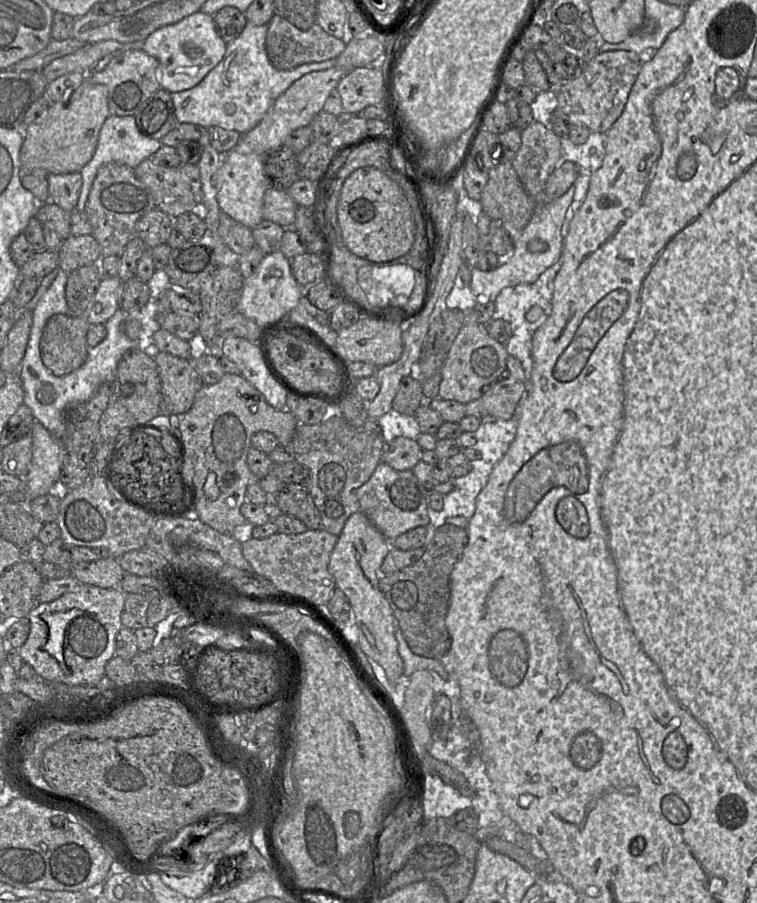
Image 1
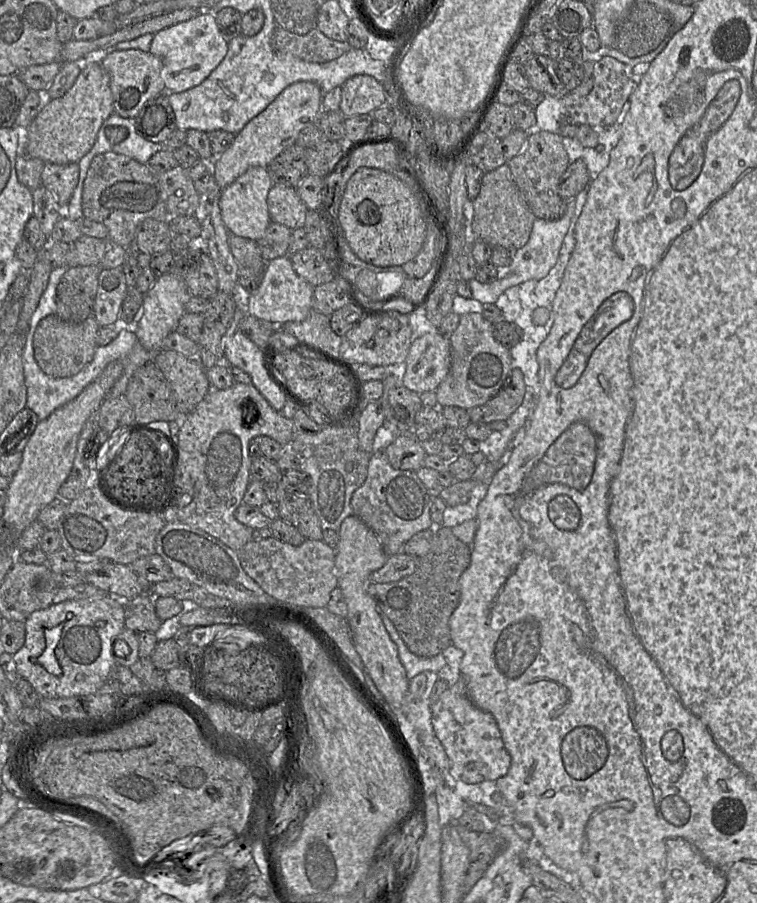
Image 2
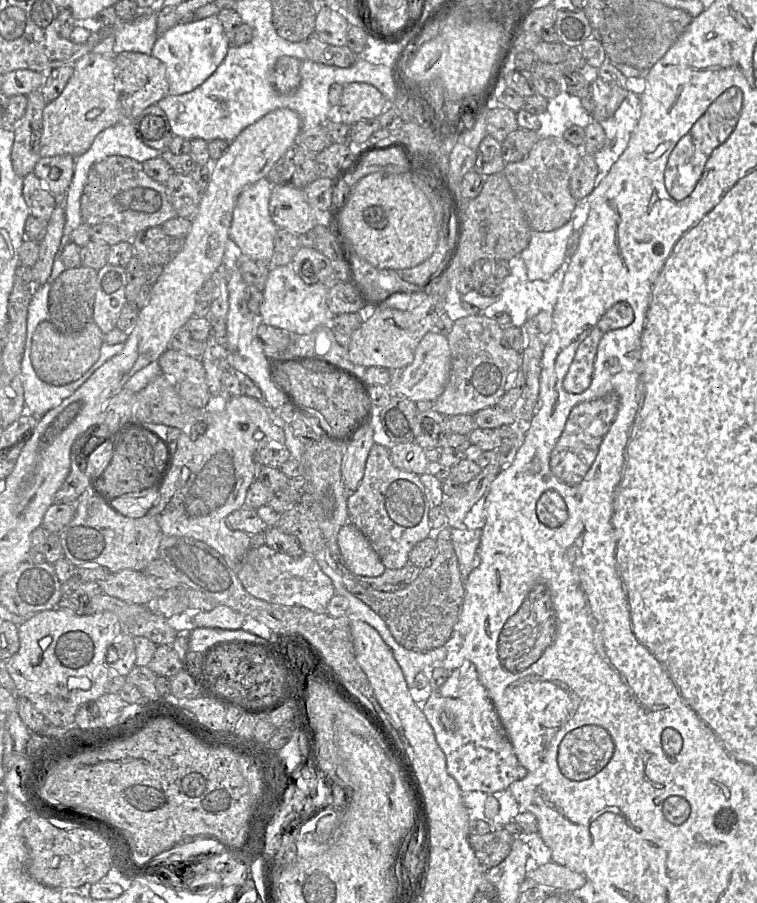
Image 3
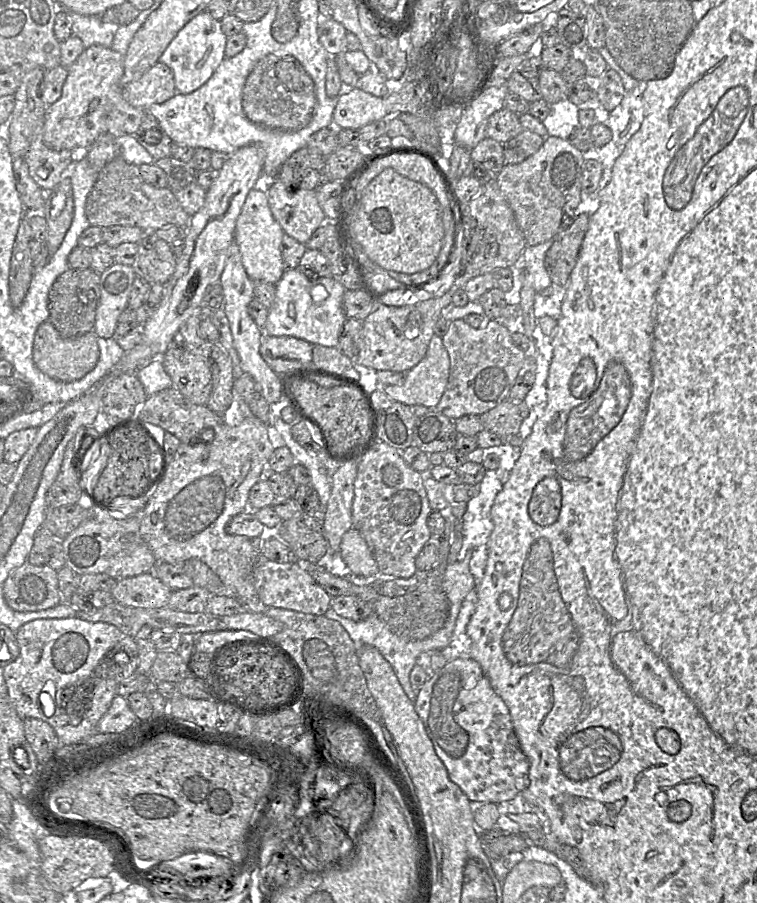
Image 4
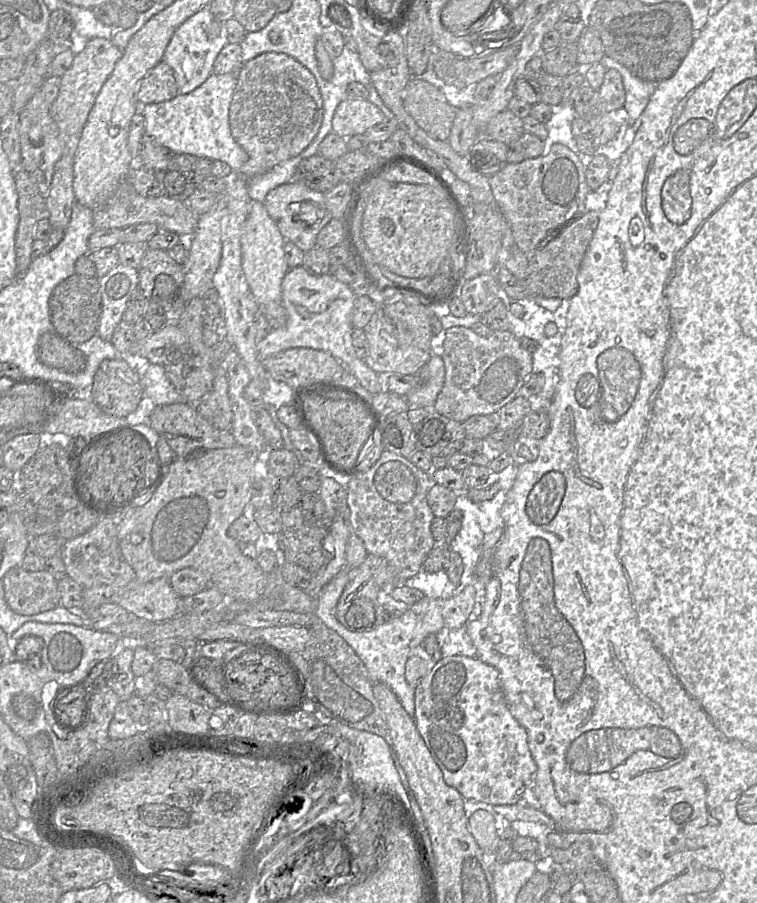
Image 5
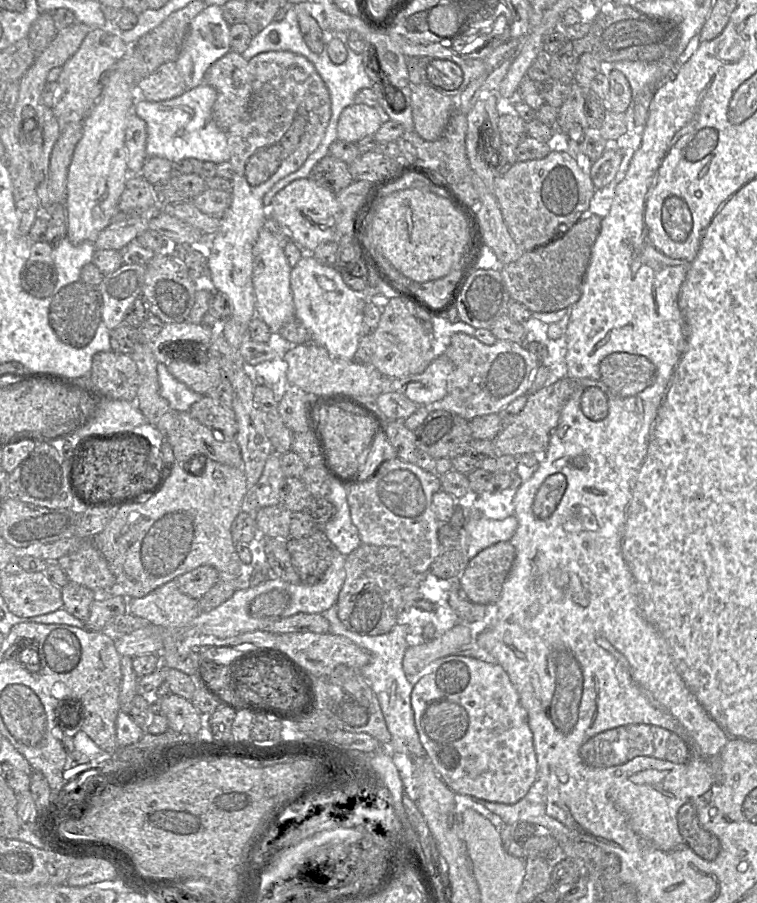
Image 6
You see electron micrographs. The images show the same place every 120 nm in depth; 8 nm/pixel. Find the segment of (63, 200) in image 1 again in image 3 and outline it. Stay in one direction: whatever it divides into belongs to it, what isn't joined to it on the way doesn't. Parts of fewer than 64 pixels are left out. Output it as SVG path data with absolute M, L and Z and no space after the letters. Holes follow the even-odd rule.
M71 155L41 157L33 170L33 174L60 200L60 203L63 203L63 198L70 187L75 171L75 160L76 157Z

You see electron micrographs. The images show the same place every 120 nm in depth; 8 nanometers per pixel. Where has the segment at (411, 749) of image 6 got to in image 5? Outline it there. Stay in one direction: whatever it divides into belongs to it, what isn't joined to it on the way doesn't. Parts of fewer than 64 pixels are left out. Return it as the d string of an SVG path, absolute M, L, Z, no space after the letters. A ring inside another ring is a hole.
M349 568L342 569L317 596L314 614L328 628L339 634L366 666L372 682L388 685L402 706L415 720L415 687L406 680L405 667L415 647L422 644L429 634L437 634L443 628L458 629L467 624L475 605L473 584L466 585L460 593L448 599L424 597L399 617L389 619L374 630L353 632L346 629L337 619L336 606L349 579Z

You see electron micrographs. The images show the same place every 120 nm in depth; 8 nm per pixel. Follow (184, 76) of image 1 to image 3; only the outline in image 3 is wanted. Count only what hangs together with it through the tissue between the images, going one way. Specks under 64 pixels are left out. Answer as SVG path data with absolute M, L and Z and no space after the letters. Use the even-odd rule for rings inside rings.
M217 16L182 21L157 37L151 55L166 67L169 94L188 93L201 85L225 59L230 42Z

